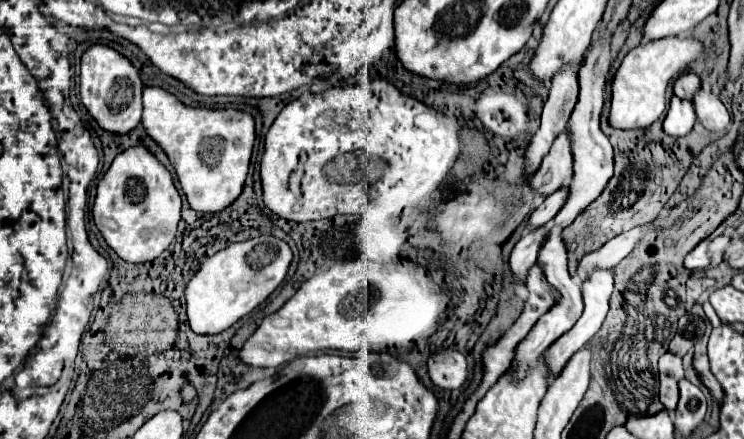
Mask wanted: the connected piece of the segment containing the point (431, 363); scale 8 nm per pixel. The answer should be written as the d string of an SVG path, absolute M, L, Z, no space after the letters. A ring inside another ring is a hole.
M437 350L427 360L427 372L435 386L455 390L467 380L467 360L457 350Z

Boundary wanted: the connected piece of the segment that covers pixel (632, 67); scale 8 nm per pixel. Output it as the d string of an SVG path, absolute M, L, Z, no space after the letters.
M691 34L641 42L637 48L633 48L623 58L611 82L609 126L615 126L619 130L651 126L665 110L667 86L677 78L677 74L687 70L689 64L701 56L701 52L703 52L701 42L695 42Z

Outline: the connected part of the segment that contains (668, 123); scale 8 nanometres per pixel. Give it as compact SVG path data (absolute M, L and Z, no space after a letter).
M675 94L671 96L667 116L663 120L663 130L671 136L685 136L695 124L695 110L689 100L681 100Z

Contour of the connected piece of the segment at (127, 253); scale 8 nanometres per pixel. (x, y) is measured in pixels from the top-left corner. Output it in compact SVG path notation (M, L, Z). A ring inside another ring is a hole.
M143 146L119 154L97 186L93 220L107 246L125 262L155 260L175 238L181 218L181 196L167 168Z

